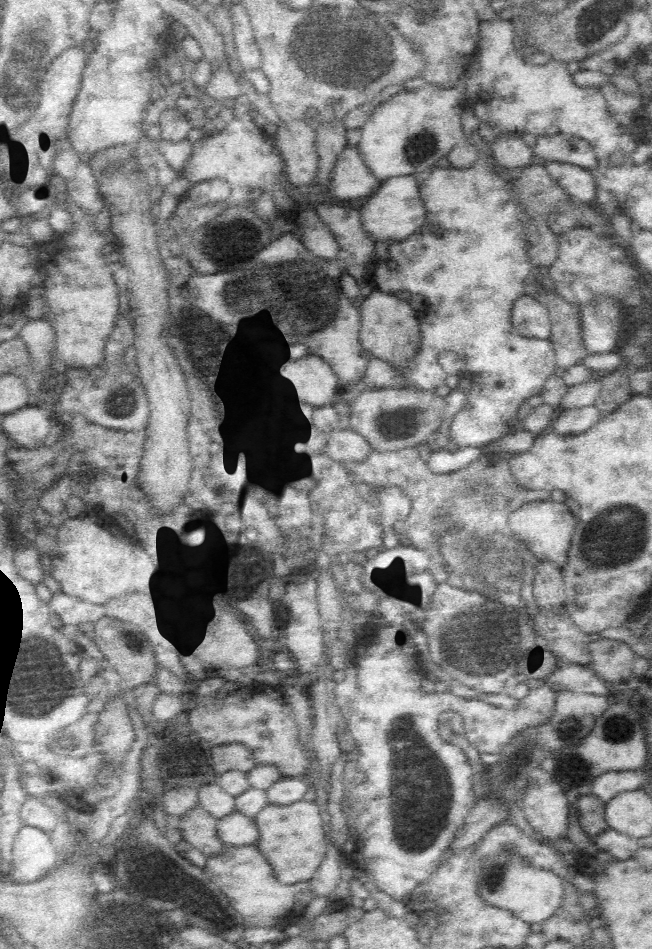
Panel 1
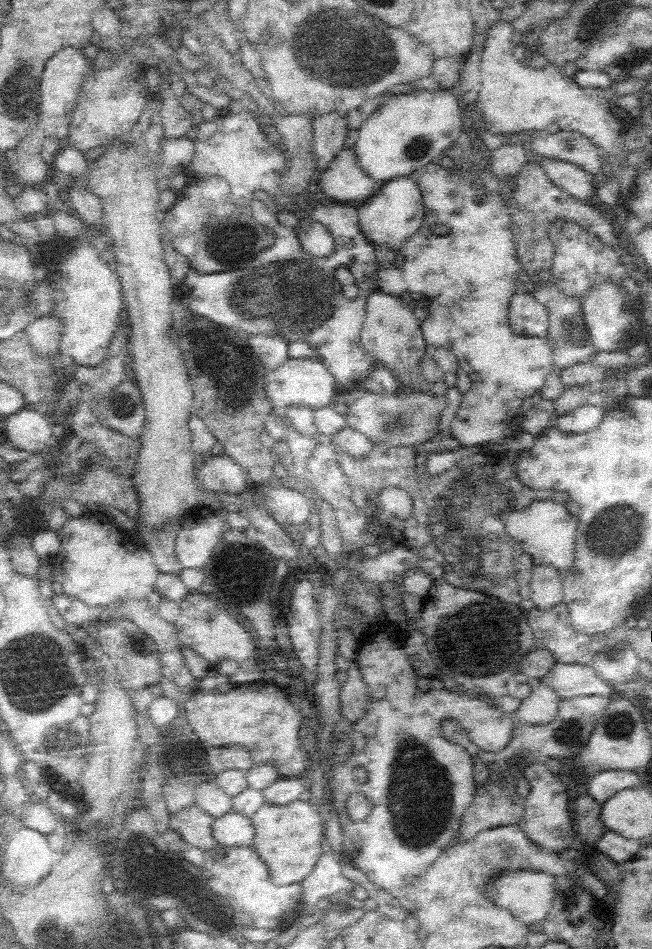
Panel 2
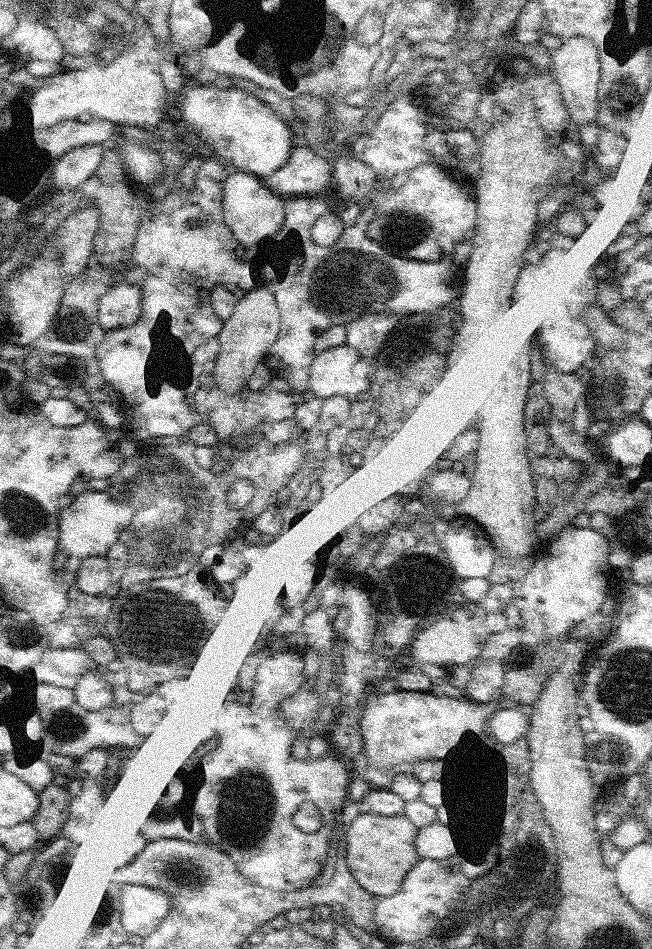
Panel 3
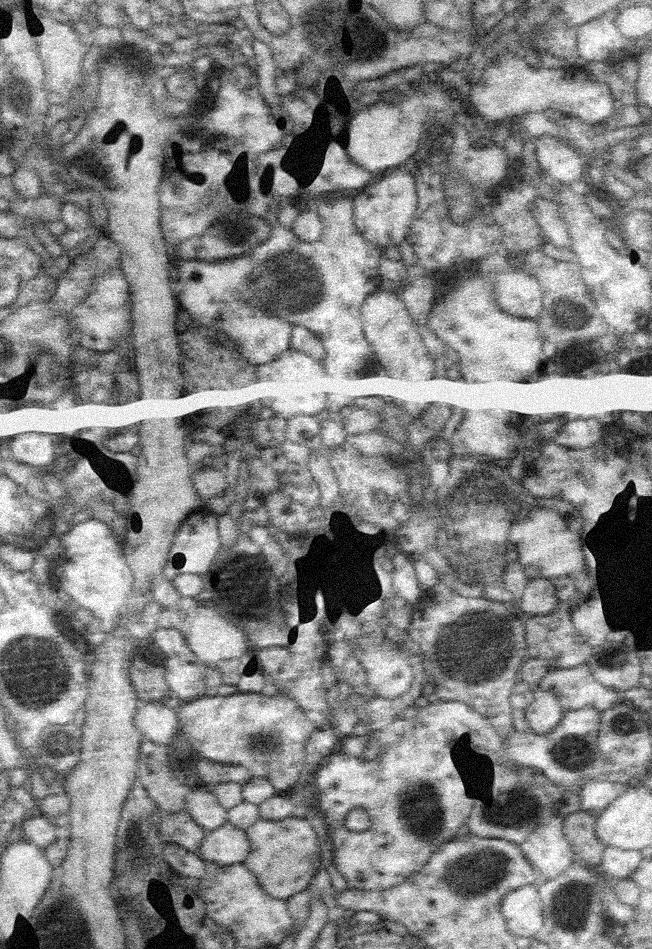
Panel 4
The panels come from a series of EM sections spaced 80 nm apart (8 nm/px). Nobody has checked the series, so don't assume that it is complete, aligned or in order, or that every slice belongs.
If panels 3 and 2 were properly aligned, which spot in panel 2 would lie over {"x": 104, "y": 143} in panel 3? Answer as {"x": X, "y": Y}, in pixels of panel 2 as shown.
{"x": 535, "y": 152}

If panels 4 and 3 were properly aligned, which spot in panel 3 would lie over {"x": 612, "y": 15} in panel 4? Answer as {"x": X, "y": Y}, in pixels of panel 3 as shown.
{"x": 25, "y": 17}

